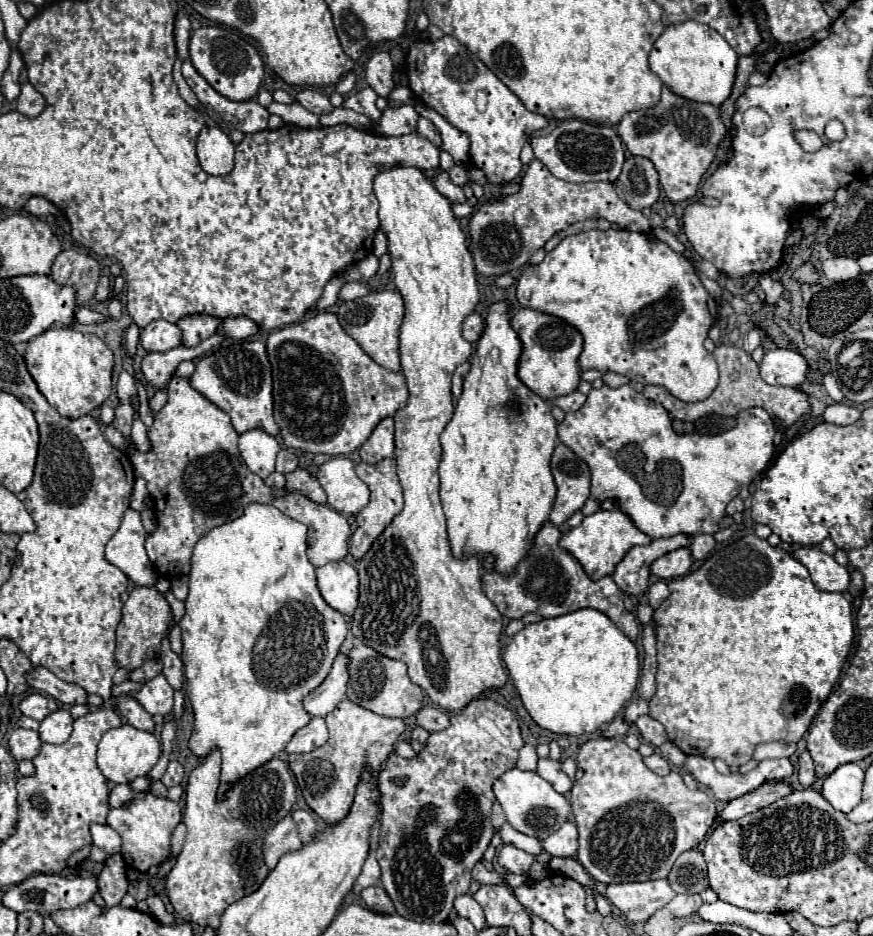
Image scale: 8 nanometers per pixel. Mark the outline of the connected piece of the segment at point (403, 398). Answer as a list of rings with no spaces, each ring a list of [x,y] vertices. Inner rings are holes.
[[[331,311],[271,331],[267,337],[267,357],[273,369],[273,415],[287,447],[333,457],[349,455],[369,439],[381,419],[393,417],[407,405],[409,393],[403,375],[377,365],[355,339],[343,331],[337,315]]]

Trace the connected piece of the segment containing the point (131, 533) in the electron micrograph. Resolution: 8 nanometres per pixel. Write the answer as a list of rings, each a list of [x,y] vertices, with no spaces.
[[[127,509],[121,527],[105,547],[105,559],[119,567],[135,585],[151,587],[157,581],[157,573],[145,553],[145,537],[141,515]]]

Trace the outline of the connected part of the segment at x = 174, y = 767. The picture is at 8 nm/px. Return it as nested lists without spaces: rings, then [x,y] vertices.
[[[169,761],[169,767],[167,767],[161,781],[163,781],[165,787],[173,787],[173,785],[179,785],[183,781],[183,777],[185,777],[183,765],[179,761]]]

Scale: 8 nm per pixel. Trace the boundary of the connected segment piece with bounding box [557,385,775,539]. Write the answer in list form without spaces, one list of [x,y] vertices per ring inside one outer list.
[[[603,385],[601,389],[591,389],[585,405],[575,411],[575,413],[567,413],[563,423],[557,425],[557,433],[559,433],[559,439],[561,443],[565,443],[577,457],[581,457],[589,469],[591,469],[591,499],[597,499],[597,501],[605,501],[605,499],[615,499],[619,503],[619,509],[633,521],[633,525],[637,529],[641,529],[645,535],[649,535],[651,539],[657,539],[657,537],[673,537],[677,533],[687,533],[691,537],[699,535],[699,533],[717,533],[719,531],[719,523],[721,519],[725,517],[725,507],[727,503],[743,489],[743,487],[749,487],[749,483],[761,475],[765,471],[765,467],[769,465],[769,461],[773,459],[773,453],[775,453],[775,445],[773,445],[773,435],[775,435],[775,427],[773,427],[773,419],[769,417],[767,411],[755,407],[755,409],[747,409],[747,411],[741,411],[739,413],[739,419],[737,419],[737,425],[725,433],[719,433],[719,435],[677,435],[671,425],[669,425],[669,413],[665,410],[665,407],[659,403],[655,403],[643,397],[643,393],[637,393],[631,385],[623,385],[623,387],[617,387],[617,389],[611,389],[607,385]]]

